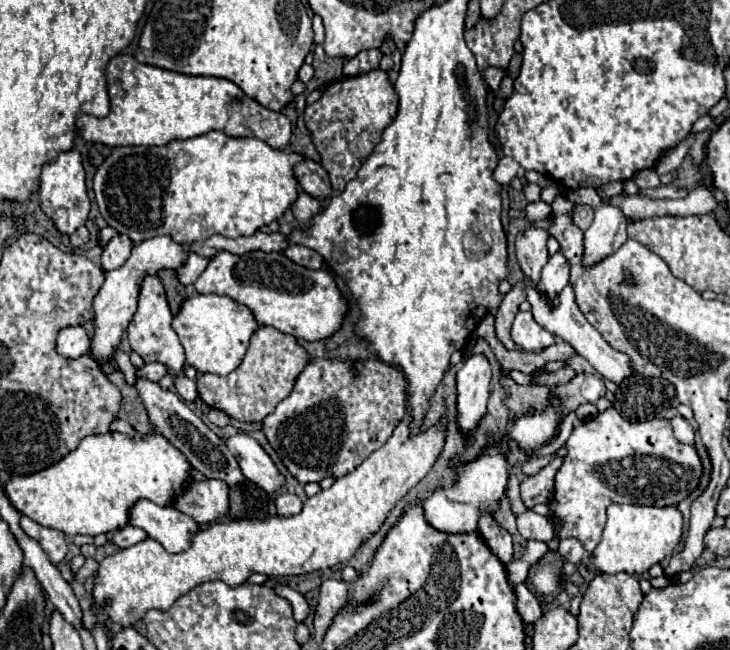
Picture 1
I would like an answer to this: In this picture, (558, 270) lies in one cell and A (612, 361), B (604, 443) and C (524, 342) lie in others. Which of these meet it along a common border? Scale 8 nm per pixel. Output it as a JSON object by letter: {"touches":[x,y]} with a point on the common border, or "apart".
{"A":{"touches":[545,296]},"B":"apart","C":"apart"}

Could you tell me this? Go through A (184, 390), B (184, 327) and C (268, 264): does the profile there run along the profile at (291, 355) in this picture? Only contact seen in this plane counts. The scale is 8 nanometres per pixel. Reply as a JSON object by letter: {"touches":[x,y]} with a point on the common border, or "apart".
{"A":{"touches":[196,389]},"B":{"touches":[239,362]},"C":{"touches":[279,330]}}

